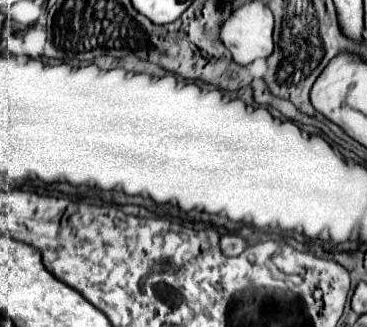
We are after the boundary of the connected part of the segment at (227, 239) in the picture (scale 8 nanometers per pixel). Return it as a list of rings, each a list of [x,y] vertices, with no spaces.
[[[226,233],[220,239],[220,247],[224,255],[240,255],[246,249],[246,239],[236,233]]]

